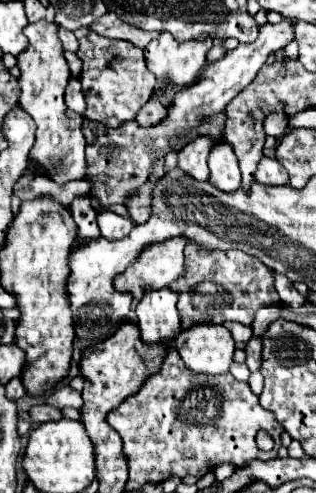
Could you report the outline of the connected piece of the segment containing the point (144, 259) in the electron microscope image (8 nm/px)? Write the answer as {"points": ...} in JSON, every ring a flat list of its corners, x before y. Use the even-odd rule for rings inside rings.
{"points":[[172,237,146,245,138,259,114,277,114,289,140,299,144,287,160,289,170,285,184,271,184,243,184,237]]}

